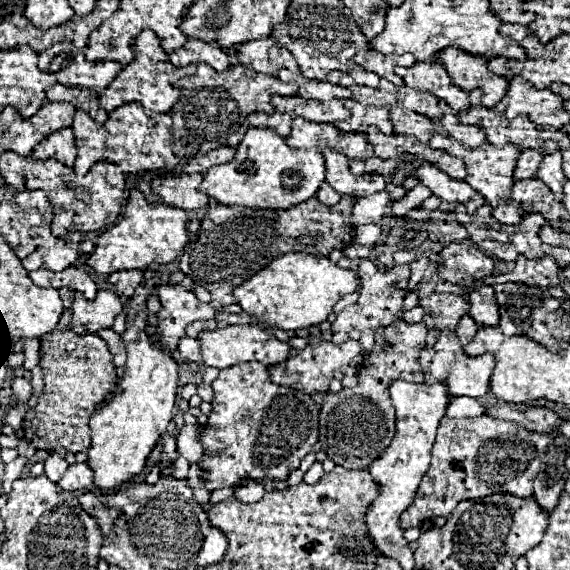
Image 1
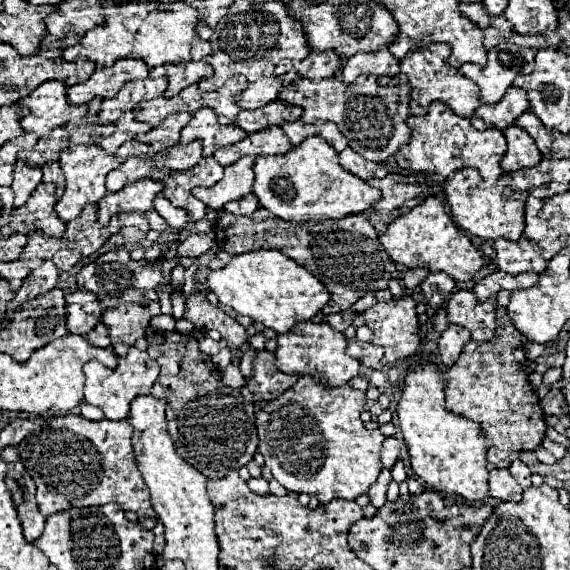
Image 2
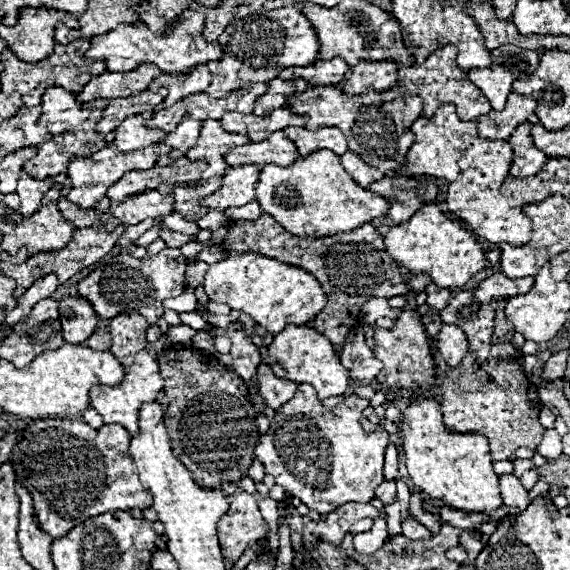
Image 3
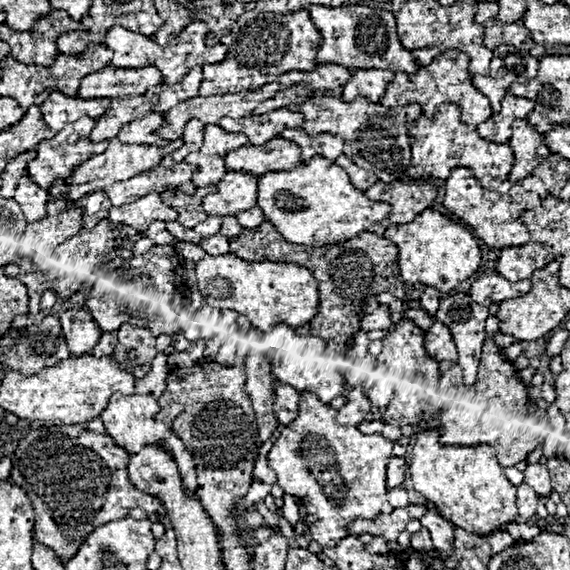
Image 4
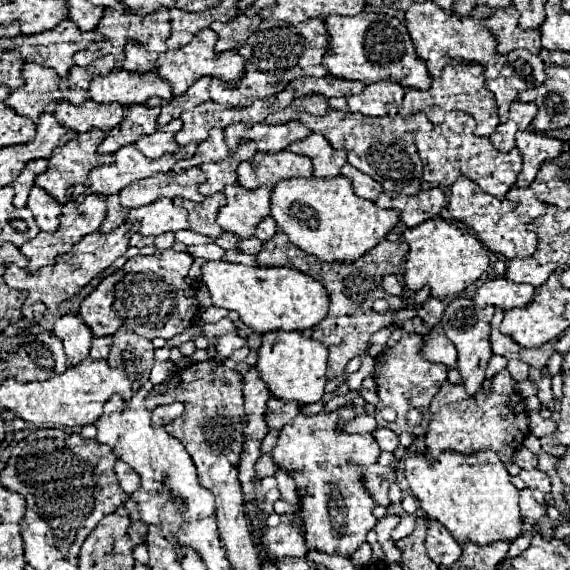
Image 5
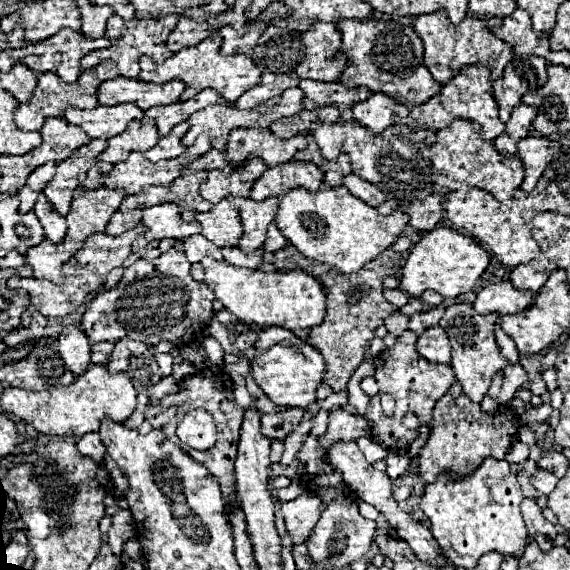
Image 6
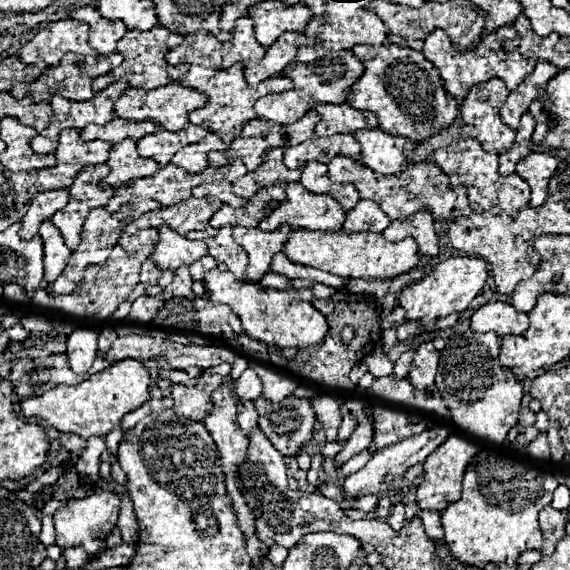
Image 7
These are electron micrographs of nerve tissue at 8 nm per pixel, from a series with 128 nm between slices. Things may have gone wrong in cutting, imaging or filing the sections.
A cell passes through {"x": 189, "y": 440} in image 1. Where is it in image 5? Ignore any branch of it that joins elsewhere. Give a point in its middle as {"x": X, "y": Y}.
{"x": 379, "y": 478}

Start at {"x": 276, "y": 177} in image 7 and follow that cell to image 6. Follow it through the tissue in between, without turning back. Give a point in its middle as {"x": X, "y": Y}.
{"x": 243, "y": 145}

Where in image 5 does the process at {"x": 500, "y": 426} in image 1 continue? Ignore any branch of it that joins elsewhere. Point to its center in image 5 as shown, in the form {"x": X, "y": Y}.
{"x": 70, "y": 483}

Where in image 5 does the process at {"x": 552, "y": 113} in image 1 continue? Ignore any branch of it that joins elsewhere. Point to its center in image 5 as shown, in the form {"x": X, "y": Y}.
{"x": 81, "y": 118}

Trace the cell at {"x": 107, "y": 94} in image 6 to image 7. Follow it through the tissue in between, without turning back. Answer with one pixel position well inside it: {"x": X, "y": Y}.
{"x": 170, "y": 107}

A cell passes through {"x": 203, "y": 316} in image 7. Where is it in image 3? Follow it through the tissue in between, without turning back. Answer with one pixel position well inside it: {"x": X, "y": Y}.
{"x": 126, "y": 285}

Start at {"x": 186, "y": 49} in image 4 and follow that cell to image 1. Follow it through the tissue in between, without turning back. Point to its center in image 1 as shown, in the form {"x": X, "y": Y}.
{"x": 432, "y": 17}

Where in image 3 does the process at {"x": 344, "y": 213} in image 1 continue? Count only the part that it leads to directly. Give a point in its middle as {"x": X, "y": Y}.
{"x": 352, "y": 267}

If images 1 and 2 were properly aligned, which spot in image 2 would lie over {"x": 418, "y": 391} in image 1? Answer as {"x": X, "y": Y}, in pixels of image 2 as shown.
{"x": 151, "y": 391}

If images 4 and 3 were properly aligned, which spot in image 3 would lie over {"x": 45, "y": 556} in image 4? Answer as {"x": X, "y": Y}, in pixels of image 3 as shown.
{"x": 39, "y": 554}

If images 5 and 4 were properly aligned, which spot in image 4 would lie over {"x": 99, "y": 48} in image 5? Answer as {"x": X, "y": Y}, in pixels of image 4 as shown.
{"x": 93, "y": 46}

